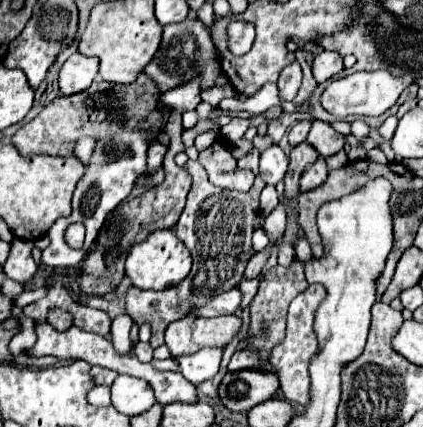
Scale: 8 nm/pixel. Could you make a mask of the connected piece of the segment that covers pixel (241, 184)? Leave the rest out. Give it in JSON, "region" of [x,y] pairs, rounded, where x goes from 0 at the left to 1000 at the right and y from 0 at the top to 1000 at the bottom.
{"region":[[[511,326],[511,335],[473,354],[468,377],[482,386],[496,429],[508,436],[577,452],[598,436],[603,410],[593,398],[560,391],[560,375],[548,368],[539,340],[525,326]]]}

